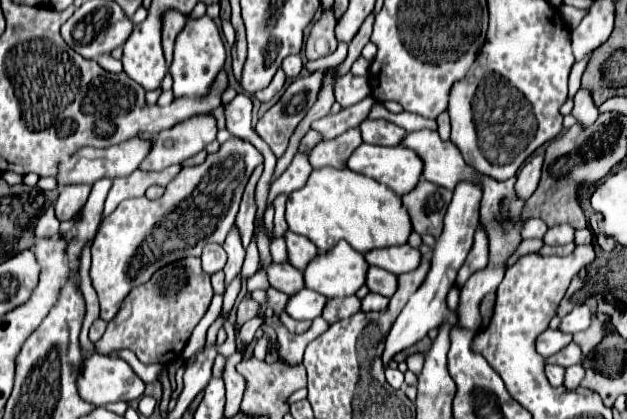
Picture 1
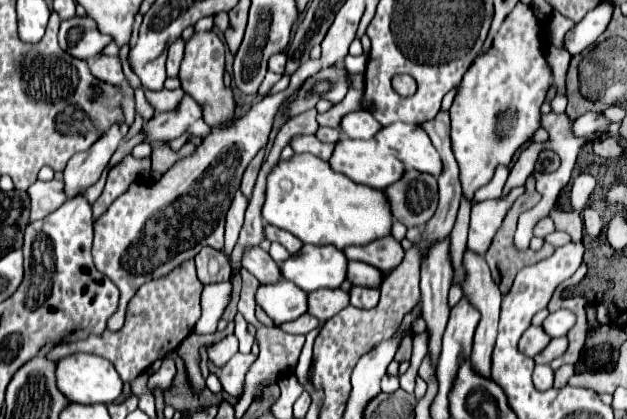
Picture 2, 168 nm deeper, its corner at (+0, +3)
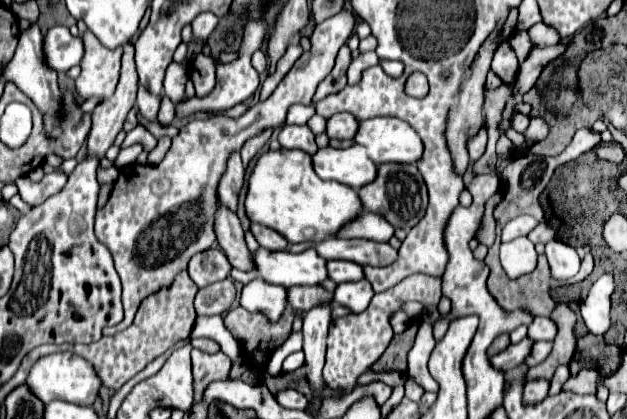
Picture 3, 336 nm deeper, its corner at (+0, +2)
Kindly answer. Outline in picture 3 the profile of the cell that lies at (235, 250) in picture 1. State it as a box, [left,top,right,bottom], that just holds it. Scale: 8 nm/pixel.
[218,152,244,212]

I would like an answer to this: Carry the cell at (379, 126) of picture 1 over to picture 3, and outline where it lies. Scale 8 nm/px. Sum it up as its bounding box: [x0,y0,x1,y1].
[326,112,358,140]

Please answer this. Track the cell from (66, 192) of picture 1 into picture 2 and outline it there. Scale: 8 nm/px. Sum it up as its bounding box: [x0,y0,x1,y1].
[64,125,122,199]

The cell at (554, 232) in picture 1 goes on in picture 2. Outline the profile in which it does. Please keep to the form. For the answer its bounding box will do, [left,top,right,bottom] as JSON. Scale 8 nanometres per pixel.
[534,217,556,237]

